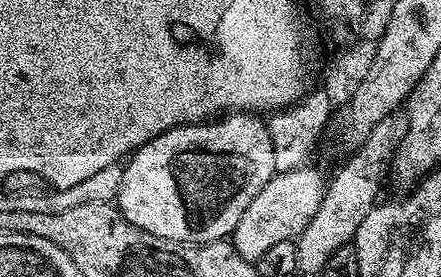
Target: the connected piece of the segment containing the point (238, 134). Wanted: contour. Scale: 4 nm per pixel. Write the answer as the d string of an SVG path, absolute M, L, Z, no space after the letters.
M235 112L192 126L174 126L133 151L122 166L120 192L116 199L124 220L169 242L205 244L229 239L248 204L256 200L256 192L260 192L276 173L270 128L258 118L261 117L254 112Z

